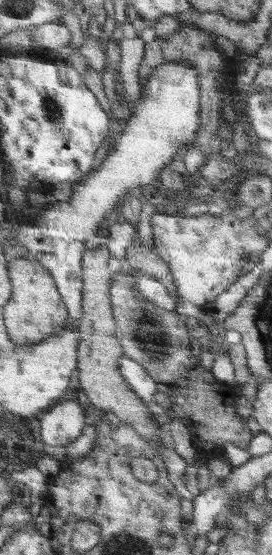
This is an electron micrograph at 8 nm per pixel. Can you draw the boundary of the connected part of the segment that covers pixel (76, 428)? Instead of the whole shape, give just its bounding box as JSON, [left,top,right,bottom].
[42,401,88,447]

